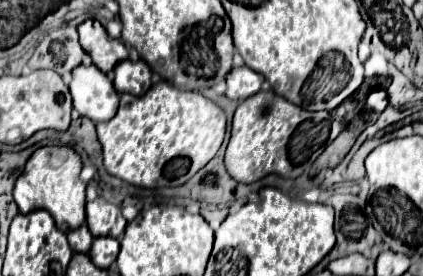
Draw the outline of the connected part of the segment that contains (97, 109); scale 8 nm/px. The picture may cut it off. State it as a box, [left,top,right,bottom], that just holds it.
[69,65,119,123]

